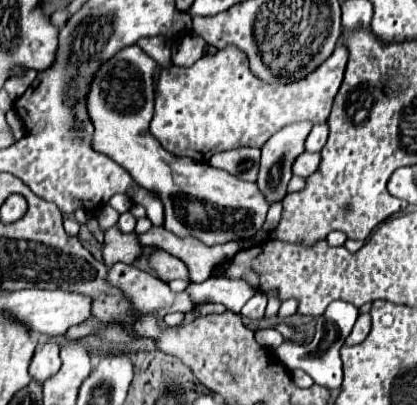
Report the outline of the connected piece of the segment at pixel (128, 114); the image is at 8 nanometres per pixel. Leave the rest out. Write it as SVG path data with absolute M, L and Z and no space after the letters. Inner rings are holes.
M131 45L121 49L117 55L113 55L97 69L87 93L89 119L95 127L93 149L97 153L111 157L115 163L127 169L137 185L145 189L157 189L157 193L161 193L161 201L165 205L165 229L173 231L177 237L197 237L207 245L217 245L255 235L263 227L269 211L269 203L259 193L255 183L245 183L221 169L189 161L187 157L173 157L169 155L169 151L161 149L161 143L149 133L149 121L153 117L153 101L155 101L153 75L157 67L159 65L147 53L137 49L137 45Z

